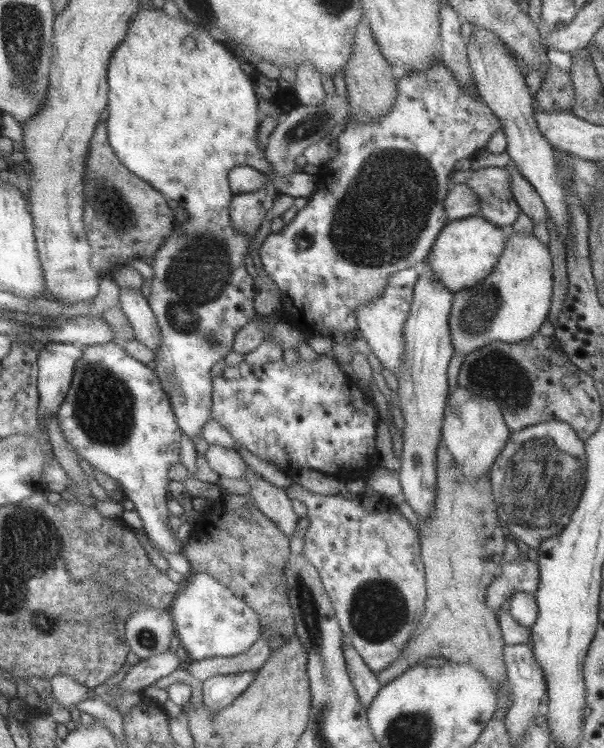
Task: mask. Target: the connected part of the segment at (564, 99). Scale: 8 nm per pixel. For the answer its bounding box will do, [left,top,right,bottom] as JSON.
[535,63,575,112]

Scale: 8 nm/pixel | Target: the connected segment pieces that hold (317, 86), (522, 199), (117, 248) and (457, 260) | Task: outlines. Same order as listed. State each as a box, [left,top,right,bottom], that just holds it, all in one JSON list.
[[294,62,327,108],[506,161,547,224],[83,121,177,279],[426,215,509,294]]

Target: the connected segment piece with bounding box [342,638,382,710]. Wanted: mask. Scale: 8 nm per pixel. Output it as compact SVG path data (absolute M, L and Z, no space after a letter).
M348 638L342 641L343 653L347 662L348 674L363 707L367 710L369 704L375 699L382 685L370 667L363 661L360 653L350 644Z

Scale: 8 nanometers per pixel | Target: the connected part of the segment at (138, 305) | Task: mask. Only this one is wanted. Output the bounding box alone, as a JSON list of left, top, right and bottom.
[121,288,161,353]

